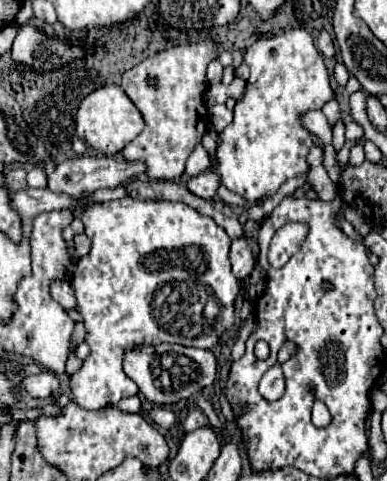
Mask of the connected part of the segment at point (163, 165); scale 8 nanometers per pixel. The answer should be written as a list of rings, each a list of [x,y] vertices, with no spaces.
[[[205,40],[157,52],[123,74],[121,88],[143,114],[145,130],[123,148],[121,156],[129,162],[145,162],[145,172],[151,180],[179,178],[189,154],[203,140],[207,132],[207,106],[203,100],[207,90],[205,72],[209,62],[215,58],[219,58],[217,44],[213,40]]]

